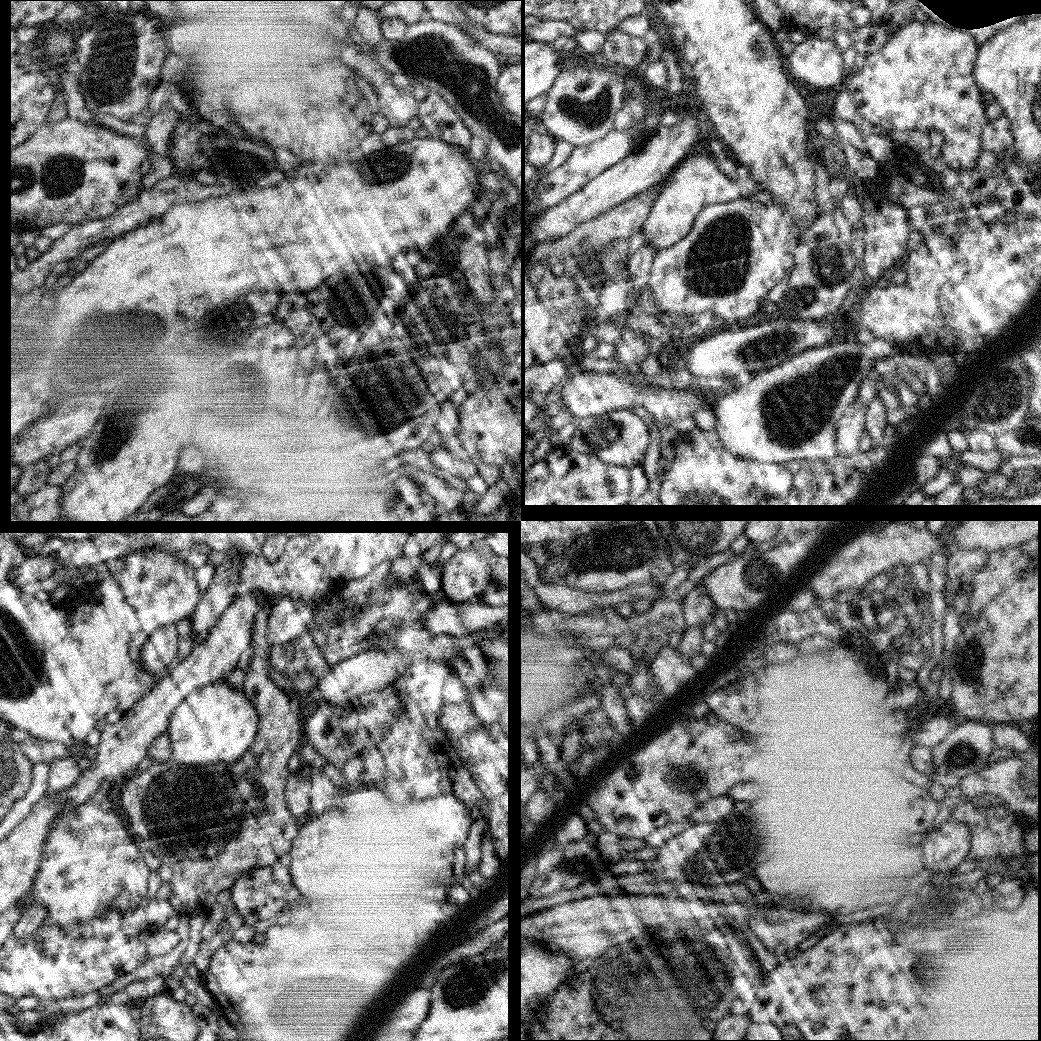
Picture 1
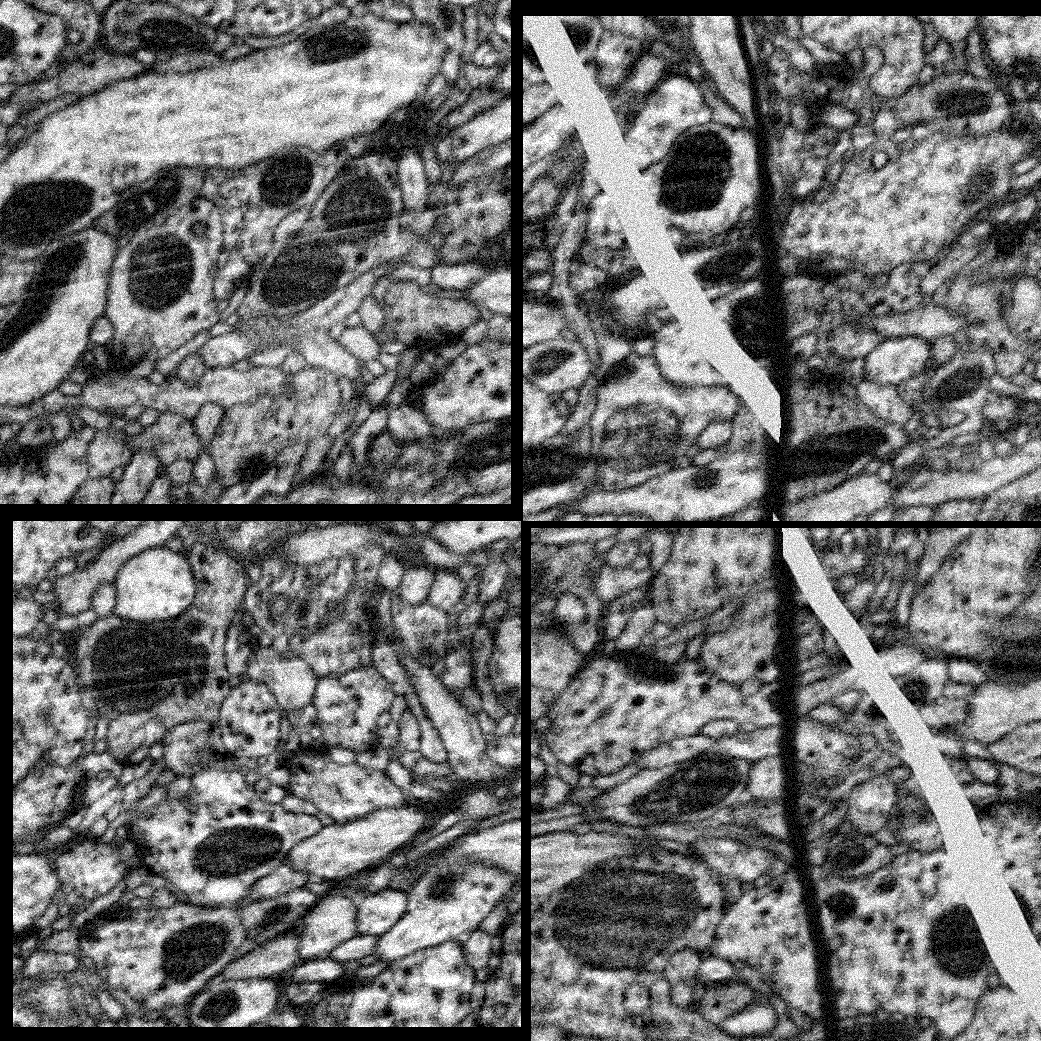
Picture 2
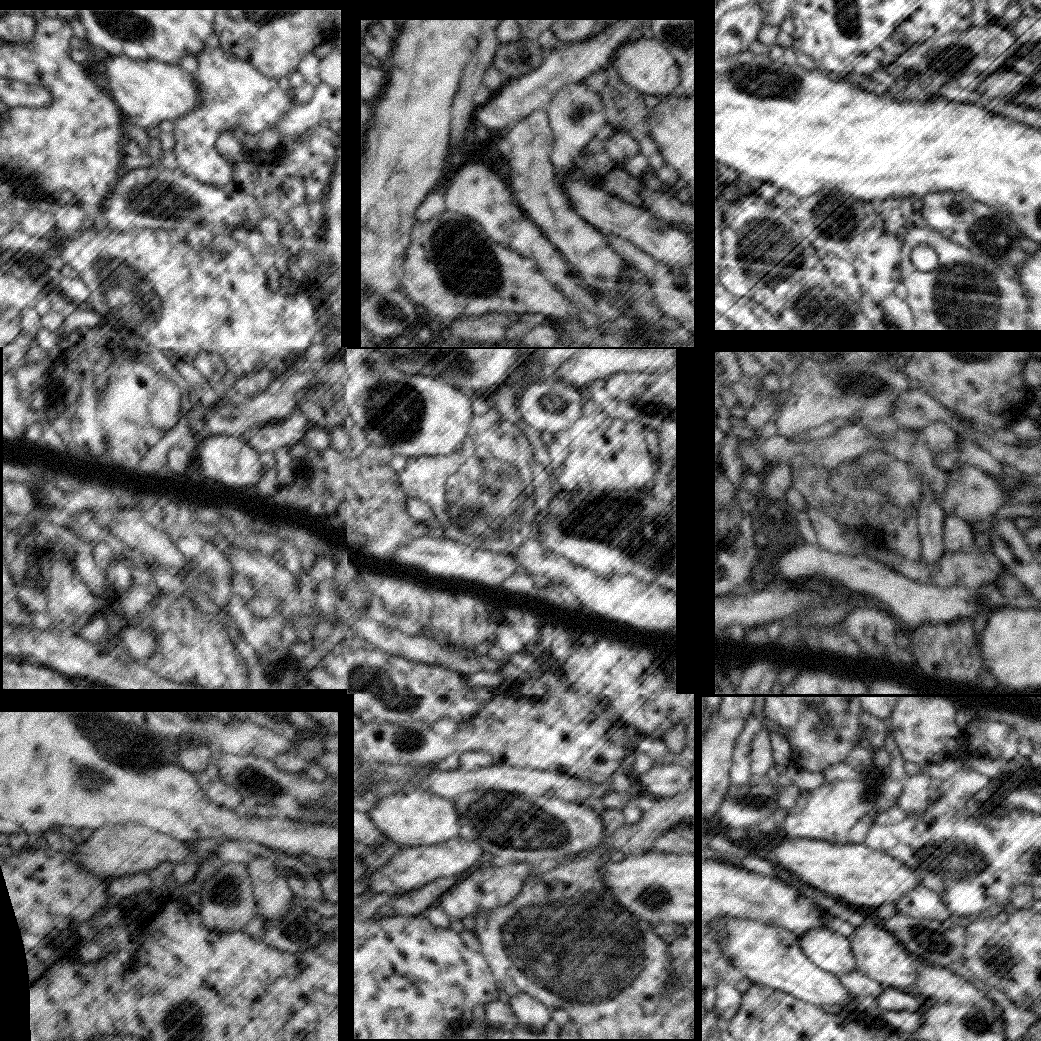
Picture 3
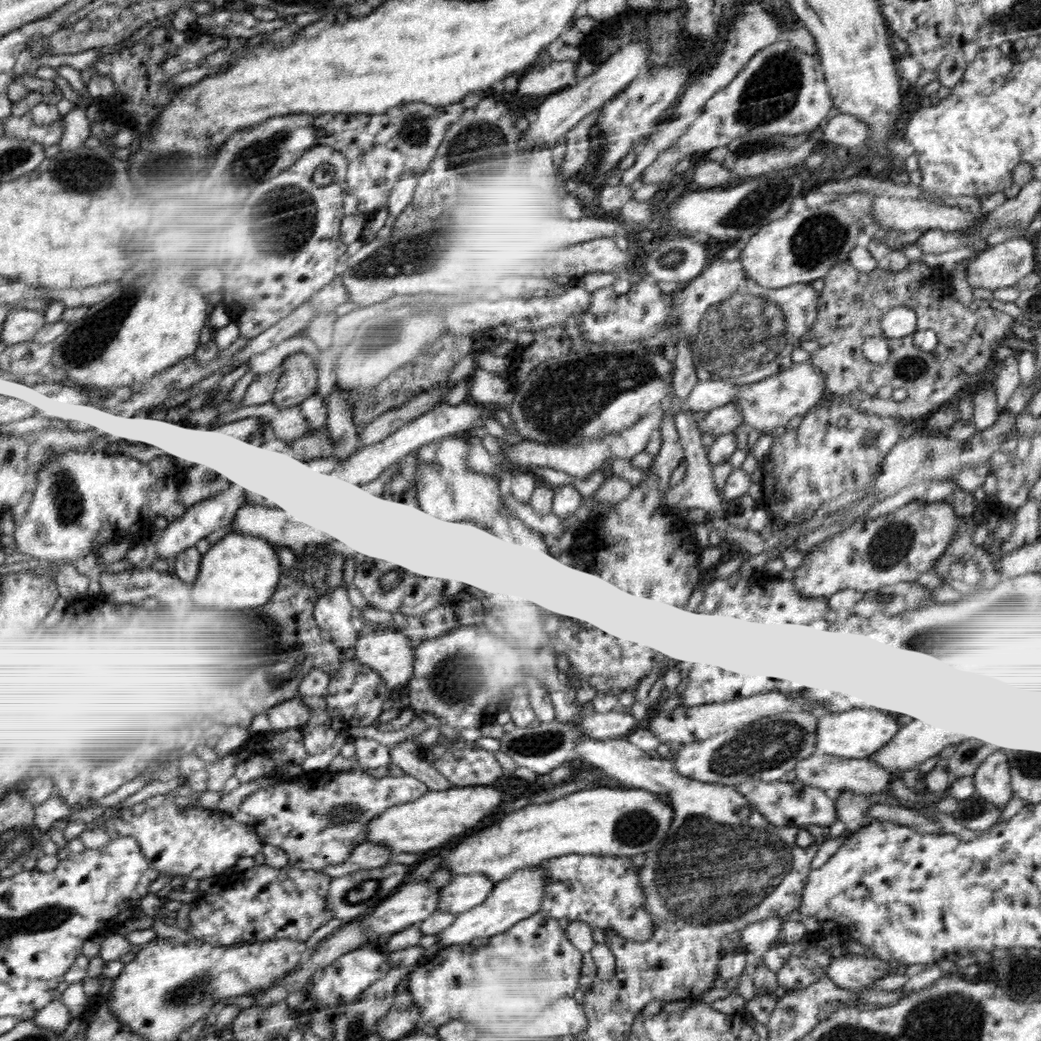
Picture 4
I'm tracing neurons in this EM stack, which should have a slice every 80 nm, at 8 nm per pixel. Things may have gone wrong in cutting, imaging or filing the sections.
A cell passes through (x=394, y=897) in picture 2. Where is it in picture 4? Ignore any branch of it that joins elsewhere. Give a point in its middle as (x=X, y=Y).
(x=465, y=892)

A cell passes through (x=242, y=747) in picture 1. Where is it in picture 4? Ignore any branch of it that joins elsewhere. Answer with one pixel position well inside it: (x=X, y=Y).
(x=241, y=572)

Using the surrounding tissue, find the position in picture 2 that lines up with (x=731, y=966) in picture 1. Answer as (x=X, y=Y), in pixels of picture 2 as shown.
(x=694, y=898)

